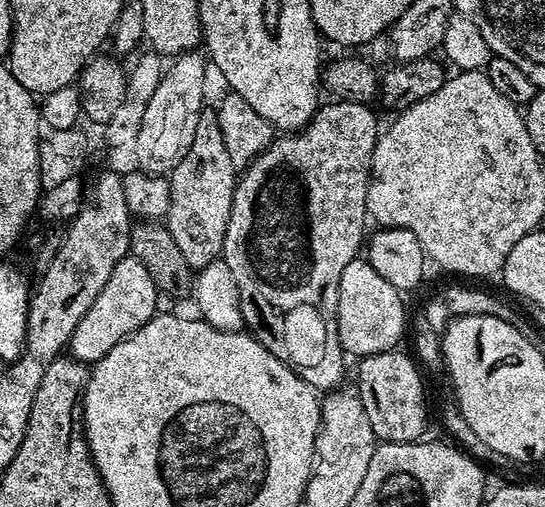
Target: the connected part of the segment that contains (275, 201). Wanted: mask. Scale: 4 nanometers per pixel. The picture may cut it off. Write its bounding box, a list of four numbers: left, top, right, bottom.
[223,100,379,393]

